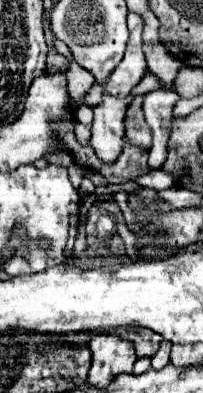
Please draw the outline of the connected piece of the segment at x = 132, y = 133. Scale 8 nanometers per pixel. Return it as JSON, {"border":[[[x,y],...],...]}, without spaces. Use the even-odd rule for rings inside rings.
{"border":[[[142,94],[136,96],[128,108],[128,114],[126,114],[126,136],[132,144],[138,144],[142,148],[150,148],[150,142],[152,142],[152,136],[150,136],[150,128],[146,126],[144,122],[144,116],[142,116]]]}

